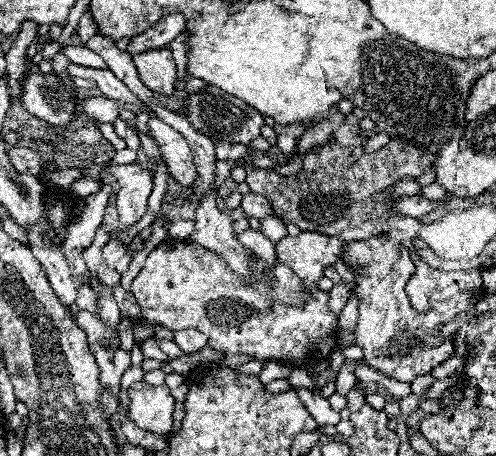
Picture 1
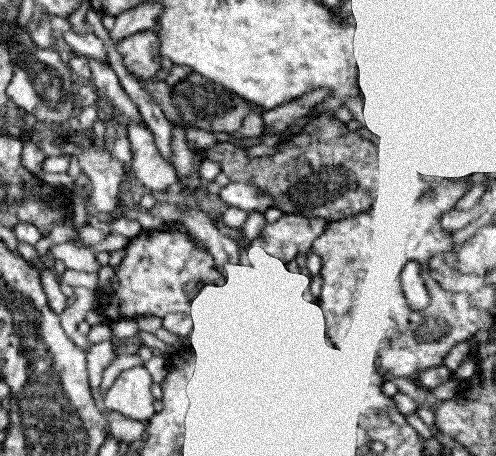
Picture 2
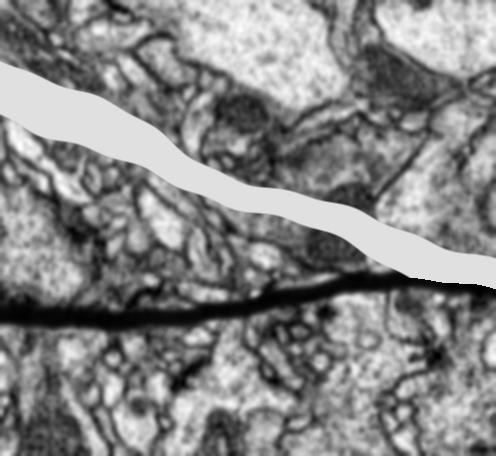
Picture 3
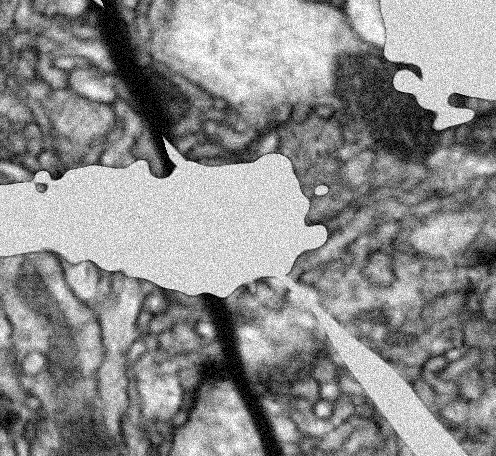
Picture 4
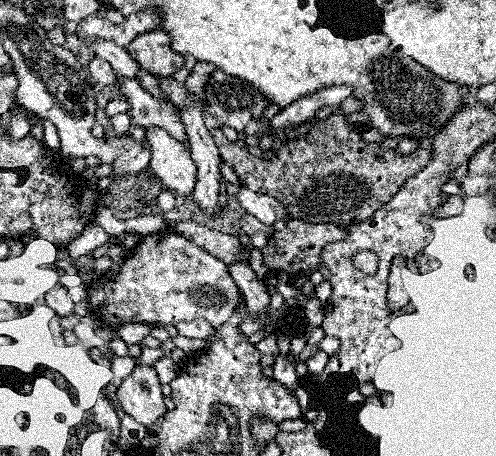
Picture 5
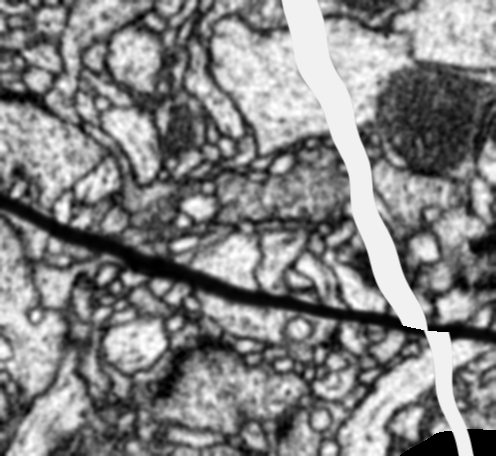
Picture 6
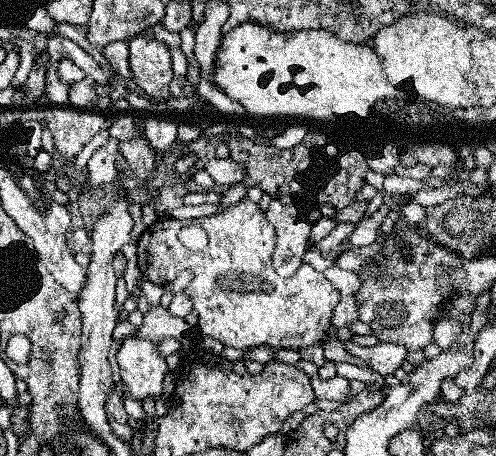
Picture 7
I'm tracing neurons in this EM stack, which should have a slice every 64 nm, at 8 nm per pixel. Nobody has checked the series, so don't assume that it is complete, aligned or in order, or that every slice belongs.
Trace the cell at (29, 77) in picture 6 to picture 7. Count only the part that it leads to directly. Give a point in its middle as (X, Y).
(68, 73)

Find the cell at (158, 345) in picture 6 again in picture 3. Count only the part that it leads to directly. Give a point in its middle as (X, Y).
(137, 422)

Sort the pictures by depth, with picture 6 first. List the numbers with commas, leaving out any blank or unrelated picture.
6, 7, 4, 1, 2, 5, 3

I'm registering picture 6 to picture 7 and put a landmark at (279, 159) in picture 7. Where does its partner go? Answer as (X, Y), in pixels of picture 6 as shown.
(271, 190)

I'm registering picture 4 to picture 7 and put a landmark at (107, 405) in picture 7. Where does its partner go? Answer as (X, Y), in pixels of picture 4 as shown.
(122, 418)

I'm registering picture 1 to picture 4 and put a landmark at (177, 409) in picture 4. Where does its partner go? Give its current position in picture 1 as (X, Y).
(170, 419)

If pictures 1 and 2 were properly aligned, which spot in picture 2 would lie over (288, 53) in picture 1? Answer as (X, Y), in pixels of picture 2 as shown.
(267, 43)

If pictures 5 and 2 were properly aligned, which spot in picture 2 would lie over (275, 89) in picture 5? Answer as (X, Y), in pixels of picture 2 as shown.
(265, 89)

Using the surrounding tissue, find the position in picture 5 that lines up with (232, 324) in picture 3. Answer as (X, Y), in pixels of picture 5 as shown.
(233, 318)

